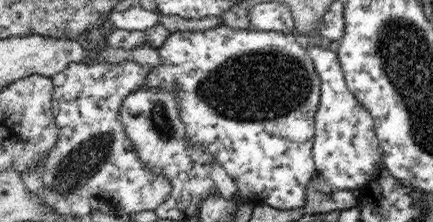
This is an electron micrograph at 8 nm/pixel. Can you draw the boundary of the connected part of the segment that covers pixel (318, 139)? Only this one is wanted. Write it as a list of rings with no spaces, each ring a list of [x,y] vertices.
[[[324,46],[308,47],[308,56],[321,80],[321,101],[315,114],[315,139],[312,149],[315,169],[339,190],[356,190],[372,179],[383,164],[383,152],[371,114],[354,98],[345,84],[337,53]]]

